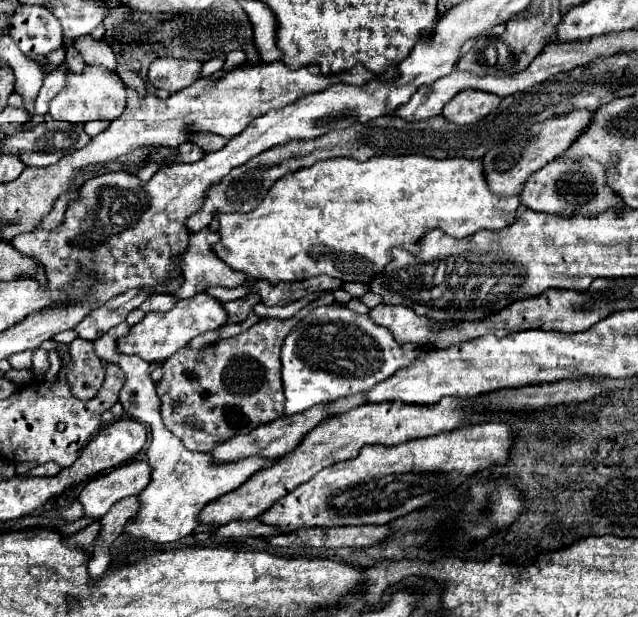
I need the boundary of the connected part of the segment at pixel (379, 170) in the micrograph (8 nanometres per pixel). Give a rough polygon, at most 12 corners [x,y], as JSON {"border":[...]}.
{"border":[[336,157],[218,214],[270,284],[368,282],[392,248],[514,222],[482,160]]}

